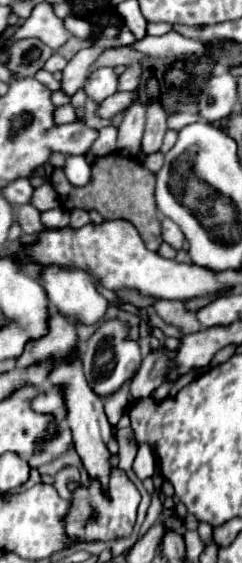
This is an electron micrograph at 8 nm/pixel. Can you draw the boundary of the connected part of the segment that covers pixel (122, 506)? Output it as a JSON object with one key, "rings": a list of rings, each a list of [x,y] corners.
{"rings":[[[112,467],[106,491],[100,487],[100,481],[96,479],[90,479],[90,485],[70,481],[68,491],[72,493],[72,499],[66,515],[62,517],[62,523],[68,539],[72,541],[70,547],[82,541],[114,541],[132,533],[140,505],[140,493],[122,469]]]}

